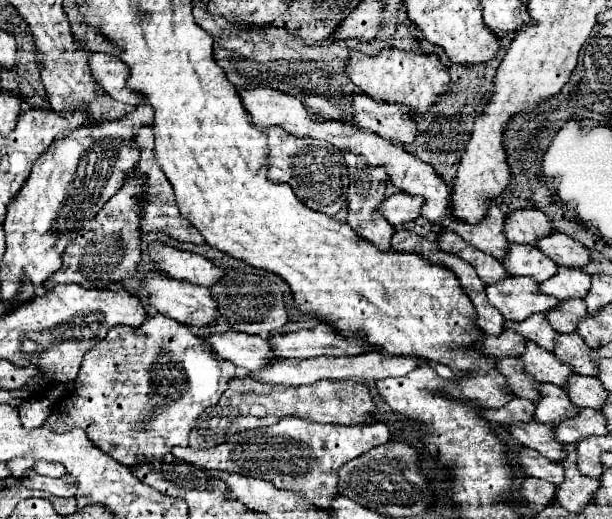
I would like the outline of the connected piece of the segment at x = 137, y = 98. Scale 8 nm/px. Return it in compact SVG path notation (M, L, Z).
M89 53L89 67L95 81L113 99L129 105L139 105L143 101L143 95L139 95L139 91L131 91L127 87L129 67L119 57L109 53Z

